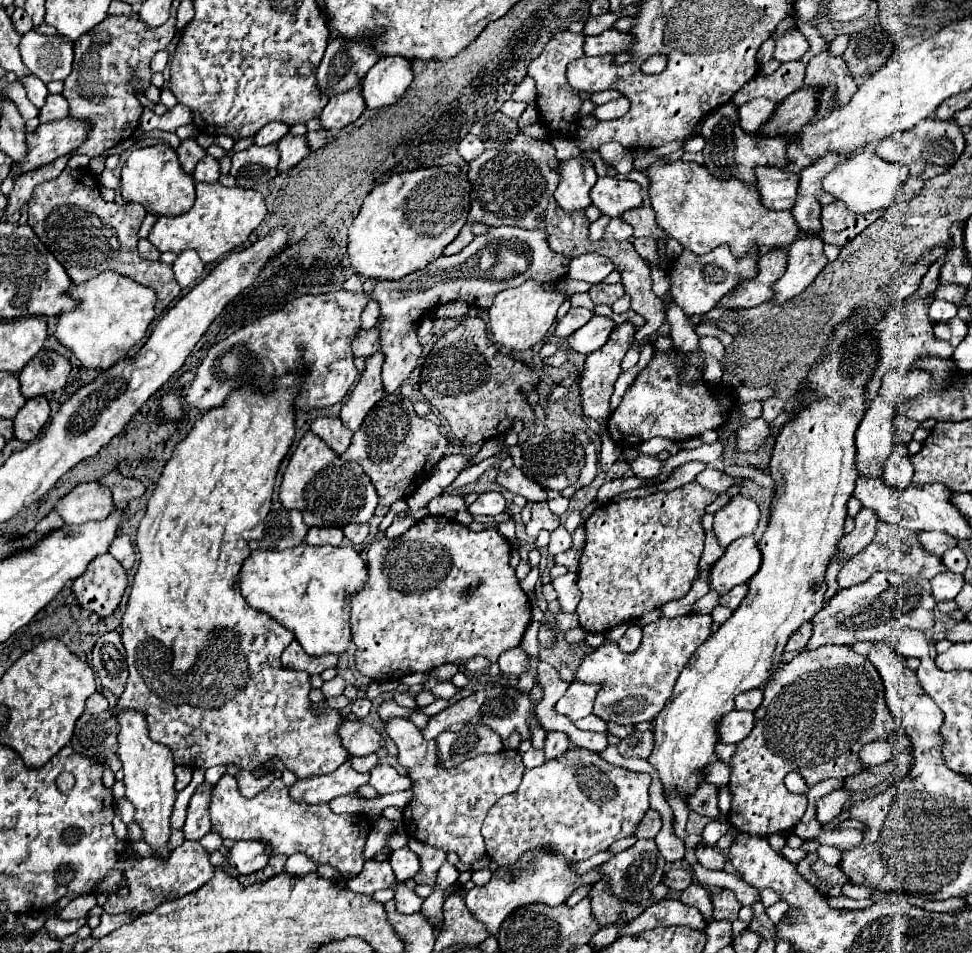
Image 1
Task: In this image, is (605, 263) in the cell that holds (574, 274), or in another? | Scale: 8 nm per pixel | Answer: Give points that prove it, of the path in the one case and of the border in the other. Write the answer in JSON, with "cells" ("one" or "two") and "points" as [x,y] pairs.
{"cells":"one","points":[[592,268]]}

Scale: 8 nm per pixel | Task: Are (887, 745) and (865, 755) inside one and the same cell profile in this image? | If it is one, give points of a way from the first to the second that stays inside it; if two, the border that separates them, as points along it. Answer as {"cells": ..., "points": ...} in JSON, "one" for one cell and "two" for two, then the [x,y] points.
{"cells":"one","points":[[876,756]]}

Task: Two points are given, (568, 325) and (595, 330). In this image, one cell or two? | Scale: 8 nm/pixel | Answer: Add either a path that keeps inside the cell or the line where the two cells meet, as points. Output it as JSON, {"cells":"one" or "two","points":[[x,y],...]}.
{"cells":"two","points":[[567,338],[579,330],[579,328],[586,326],[587,322],[590,322],[594,315]]}

